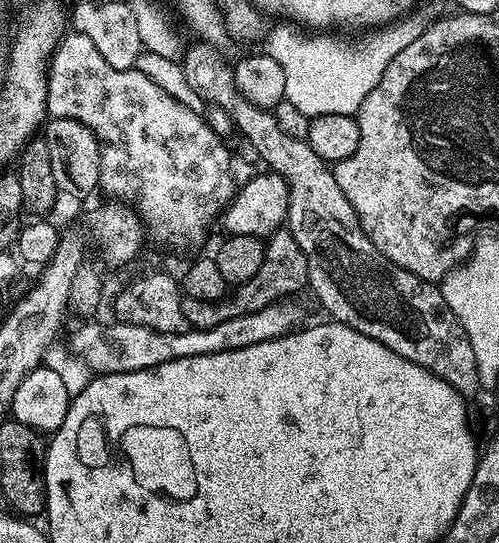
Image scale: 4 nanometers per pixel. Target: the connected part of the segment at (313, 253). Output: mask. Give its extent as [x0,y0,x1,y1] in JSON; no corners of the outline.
[181,39,481,399]

